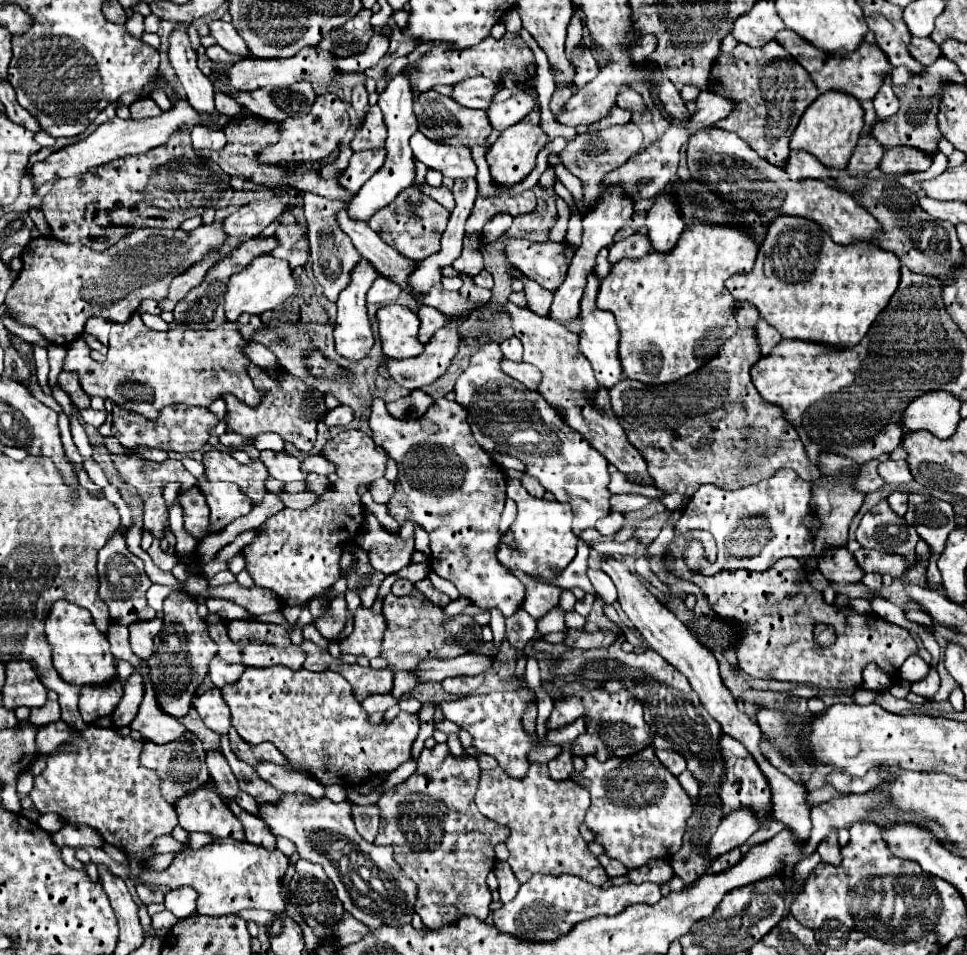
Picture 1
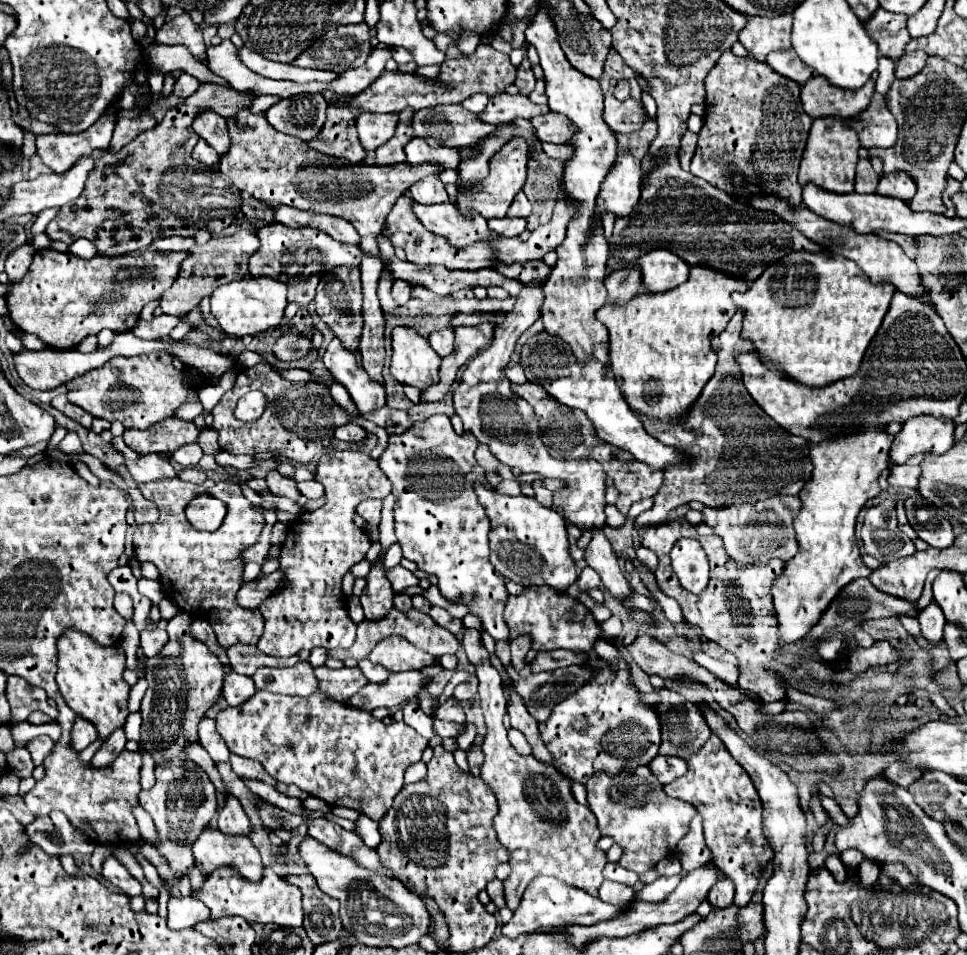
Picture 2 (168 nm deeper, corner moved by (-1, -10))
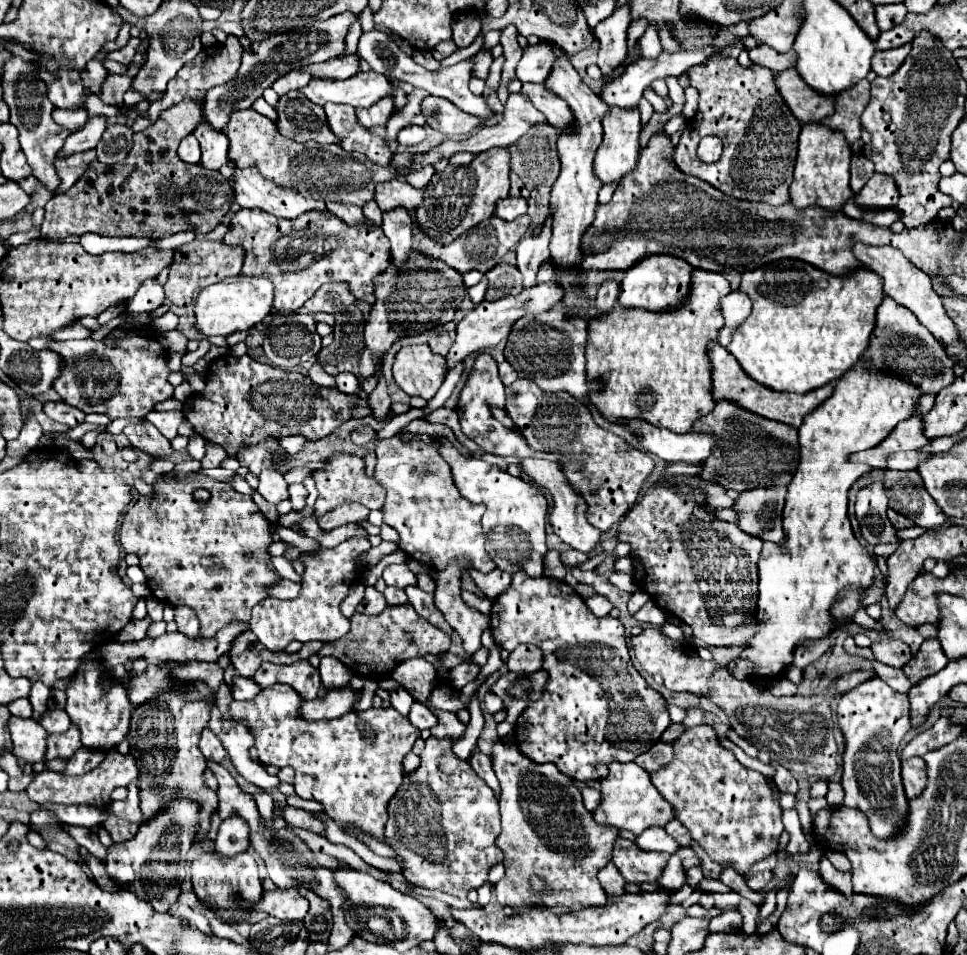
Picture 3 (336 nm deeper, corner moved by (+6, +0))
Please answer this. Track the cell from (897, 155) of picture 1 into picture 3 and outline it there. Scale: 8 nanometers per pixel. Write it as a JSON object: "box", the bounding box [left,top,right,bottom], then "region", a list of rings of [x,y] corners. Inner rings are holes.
{"box":[856,173,898,209],"region":[[[874,173],[864,189],[858,193],[856,203],[866,209],[888,209],[898,203],[898,185],[894,185],[892,177],[882,173]]]}

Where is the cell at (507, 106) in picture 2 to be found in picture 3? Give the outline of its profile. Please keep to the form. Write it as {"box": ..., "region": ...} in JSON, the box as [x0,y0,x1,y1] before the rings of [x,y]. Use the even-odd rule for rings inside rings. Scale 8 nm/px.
{"box":[508,79,572,129],"region":[[[516,79],[510,83],[508,93],[526,93],[526,97],[530,97],[534,107],[540,109],[548,117],[550,125],[554,125],[558,129],[566,129],[572,123],[572,111],[568,109],[568,105],[560,97],[546,91],[544,85],[522,83]]]}

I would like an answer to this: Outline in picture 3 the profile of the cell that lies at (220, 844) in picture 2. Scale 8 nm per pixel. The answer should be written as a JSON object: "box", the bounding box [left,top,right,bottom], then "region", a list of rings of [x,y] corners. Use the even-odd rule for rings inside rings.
{"box":[190,851,262,923],"region":[[[214,851],[202,853],[202,857],[192,861],[190,871],[192,871],[194,891],[206,905],[210,905],[212,909],[216,909],[216,907],[230,909],[230,911],[220,915],[228,923],[230,921],[236,923],[238,917],[240,917],[238,915],[240,907],[234,901],[236,893],[246,901],[258,901],[260,895],[262,895],[262,885],[260,885],[260,877],[258,877],[258,865],[256,865],[254,857],[248,851],[246,853],[238,853],[238,857],[218,857]]]}

